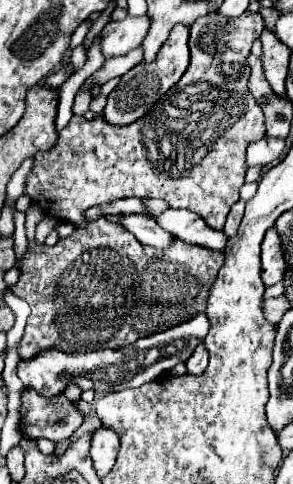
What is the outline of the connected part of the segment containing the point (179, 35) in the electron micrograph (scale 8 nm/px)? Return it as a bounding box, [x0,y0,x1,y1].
[103,26,189,124]

